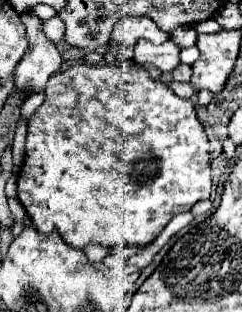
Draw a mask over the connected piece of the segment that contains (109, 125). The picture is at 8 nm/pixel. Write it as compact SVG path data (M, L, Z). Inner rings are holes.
M132 63L126 69L116 65L74 65L62 73L54 73L48 79L46 99L28 121L26 161L18 173L18 199L40 233L48 235L52 229L58 229L60 237L74 249L84 249L88 243L96 243L106 249L118 245L144 247L162 233L172 217L188 213L198 201L206 201L210 197L210 181L210 145L190 99L178 97L168 83L152 81L148 71L138 63Z

